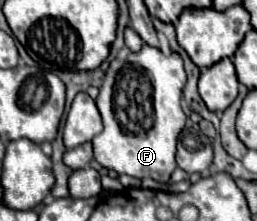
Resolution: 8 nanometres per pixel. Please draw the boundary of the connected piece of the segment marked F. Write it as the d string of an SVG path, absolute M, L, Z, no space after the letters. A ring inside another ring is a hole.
M142 44L138 52L130 52L124 60L116 58L110 62L110 68L106 70L104 82L100 86L100 94L96 98L98 110L104 120L104 130L94 136L94 158L98 164L104 168L116 170L118 174L128 174L134 178L152 178L156 182L168 182L172 172L176 170L176 142L178 136L186 124L186 114L182 112L180 100L182 100L182 88L186 84L186 72L182 66L180 54L164 54L160 48ZM122 78L134 78L140 82L148 82L152 86L152 128L142 130L140 134L130 134L128 130L122 128L120 120L116 118L114 110L114 94L118 88L118 80ZM146 78L146 80L144 80Z

